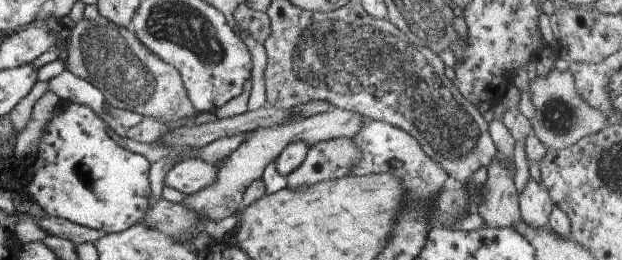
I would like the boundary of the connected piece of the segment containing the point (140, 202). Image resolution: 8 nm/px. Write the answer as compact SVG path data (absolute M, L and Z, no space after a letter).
M65 102L60 104L60 107L58 109L58 115L55 116L52 120L47 122L45 131L43 135L41 135L41 139L39 141L39 144L37 145L37 159L33 161L33 165L31 165L30 171L32 173L29 173L27 177L31 177L31 184L25 185L26 193L23 194L22 199L34 201L39 205L39 207L43 208L43 211L46 211L49 216L57 216L60 218L65 218L68 220L71 220L73 223L76 224L81 224L87 227L90 227L91 229L98 229L98 230L103 230L106 234L110 234L113 232L122 232L125 231L128 227L131 227L133 224L136 224L139 220L141 220L144 217L144 214L148 211L148 201L150 200L150 167L152 166L149 161L147 161L146 157L143 157L141 154L136 154L135 152L132 152L129 149L125 149L123 147L120 147L110 136L109 133L107 132L107 127L115 127L118 131L121 131L121 128L118 126L117 123L111 121L108 119L108 114L105 112L105 105L104 105L104 113L105 117L98 116L89 106L83 105L83 104L78 104L74 103L73 105L68 106Z

